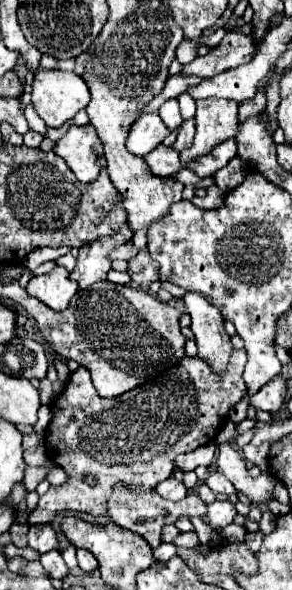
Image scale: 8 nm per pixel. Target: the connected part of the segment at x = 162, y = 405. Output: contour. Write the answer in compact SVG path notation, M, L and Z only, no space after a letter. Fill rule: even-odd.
M232 351L230 363L222 375L218 375L202 357L184 355L180 363L176 363L166 375L144 383L120 397L102 399L90 379L86 367L78 367L64 385L62 395L52 401L52 421L46 431L46 455L58 467L68 473L68 483L62 487L50 487L38 501L32 515L28 515L28 523L48 523L56 511L86 511L92 515L106 515L106 499L110 497L110 489L116 481L124 481L136 489L152 489L160 481L168 479L174 469L174 457L180 453L194 451L200 445L206 445L216 439L220 425L228 419L230 409L248 395L248 387L242 379L246 351ZM84 475L96 475L98 483L94 487L84 483Z

